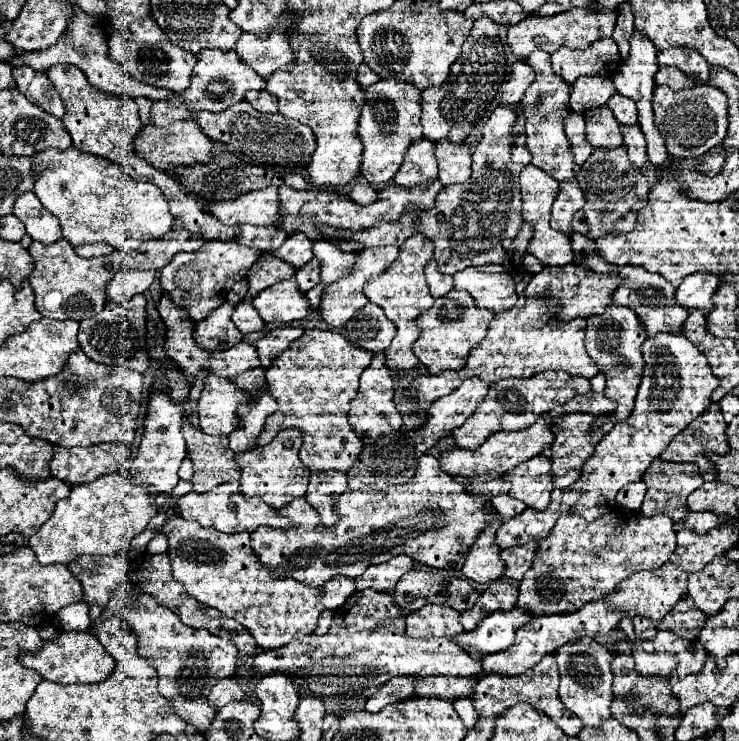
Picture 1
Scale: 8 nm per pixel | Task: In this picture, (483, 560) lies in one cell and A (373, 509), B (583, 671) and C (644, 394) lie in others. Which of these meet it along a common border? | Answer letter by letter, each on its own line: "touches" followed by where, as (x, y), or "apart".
A: touches (474, 543)
B: apart
C: touches (495, 536)

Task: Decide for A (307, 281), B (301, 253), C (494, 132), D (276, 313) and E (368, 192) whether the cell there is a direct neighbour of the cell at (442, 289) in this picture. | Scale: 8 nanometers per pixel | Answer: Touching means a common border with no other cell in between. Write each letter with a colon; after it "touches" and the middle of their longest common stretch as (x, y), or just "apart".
A: apart
B: apart
C: touches (438, 268)
D: apart
E: apart

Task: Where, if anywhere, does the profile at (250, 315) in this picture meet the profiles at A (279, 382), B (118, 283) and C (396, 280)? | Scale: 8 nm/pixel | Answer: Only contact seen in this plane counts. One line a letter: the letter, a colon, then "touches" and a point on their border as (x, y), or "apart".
A: apart
B: apart
C: apart

